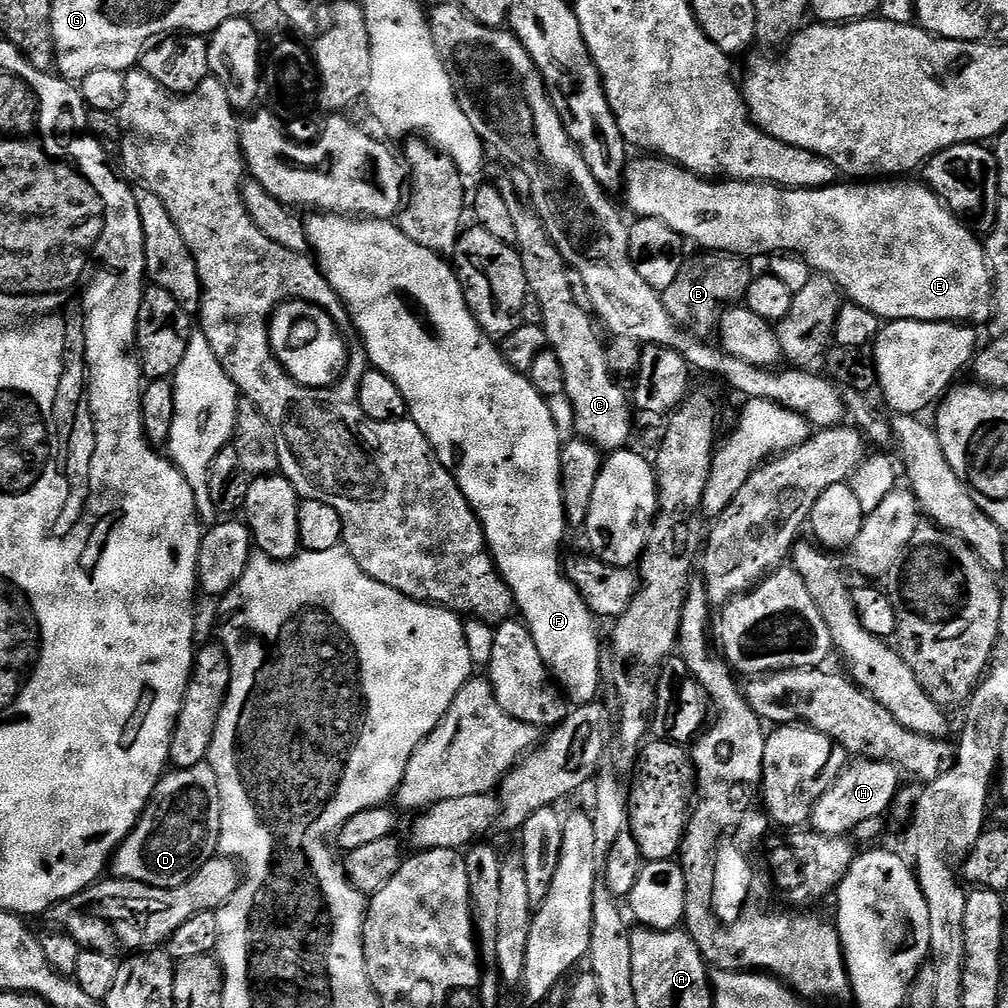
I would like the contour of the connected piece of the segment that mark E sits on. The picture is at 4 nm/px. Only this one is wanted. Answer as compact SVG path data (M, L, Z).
M644 158L648 160L629 159L624 169L624 182L622 193L628 208L636 218L654 218L666 222L680 236L694 238L700 243L701 249L725 254L735 254L745 258L752 256L764 256L778 252L787 252L801 256L805 262L817 273L828 276L840 287L841 293L851 303L870 310L879 316L881 321L891 322L894 320L943 320L945 322L963 322L969 326L981 326L993 319L992 314L992 274L988 270L988 256L984 253L984 245L981 237L976 237L967 228L961 217L951 212L943 200L936 197L936 193L923 182L907 184L907 179L896 178L891 182L852 182L847 188L843 182L828 185L827 188L780 188L777 184L761 184L747 180L724 180L713 182L703 176L695 176L687 172L678 164L663 158Z

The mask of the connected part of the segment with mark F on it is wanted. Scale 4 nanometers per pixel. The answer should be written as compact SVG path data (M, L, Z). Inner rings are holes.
M312 214L305 219L304 229L308 235L309 249L314 253L314 259L320 266L320 272L334 286L340 301L348 308L352 316L352 325L360 336L360 343L368 351L368 362L382 374L394 378L398 390L402 390L402 398L408 403L408 416L422 430L430 446L436 451L436 457L452 473L468 505L480 519L484 537L488 543L488 551L492 553L492 561L500 571L500 577L510 586L513 598L516 599L516 608L527 624L530 634L534 638L534 646L538 646L538 654L542 654L544 665L549 673L558 681L565 697L573 705L591 704L597 699L600 692L600 636L596 633L597 617L586 606L586 602L578 594L575 586L564 577L562 571L562 551L560 543L564 540L564 503L562 502L562 486L560 485L560 445L558 431L555 430L554 421L550 416L548 401L541 396L537 388L523 372L515 372L500 353L499 347L494 343L493 337L485 334L472 317L471 310L464 297L460 279L456 276L455 267L445 257L437 252L426 250L426 246L418 246L418 242L410 242L406 234L391 219L373 220L371 218L357 218L351 214Z

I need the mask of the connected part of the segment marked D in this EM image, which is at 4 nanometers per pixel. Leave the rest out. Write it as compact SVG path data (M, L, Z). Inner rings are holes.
M207 762L169 771L158 782L132 833L116 849L116 854L110 861L111 875L122 880L137 880L155 888L182 886L182 882L194 878L194 874L202 870L202 866L206 866L206 862L210 862L212 857L217 855L223 813L218 794L218 774L214 774L214 770Z

